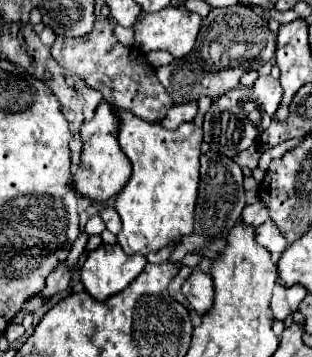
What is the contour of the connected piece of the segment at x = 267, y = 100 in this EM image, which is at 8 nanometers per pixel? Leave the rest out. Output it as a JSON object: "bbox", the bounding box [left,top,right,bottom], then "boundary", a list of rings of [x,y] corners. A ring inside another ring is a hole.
{"bbox":[254,76,282,116],"boundary":[[[260,76],[256,82],[254,82],[254,94],[258,96],[258,100],[262,102],[266,114],[274,116],[274,112],[278,110],[280,106],[280,100],[282,100],[282,86],[276,78],[272,76]]]}

